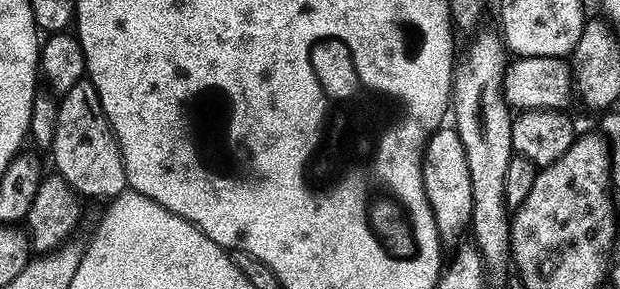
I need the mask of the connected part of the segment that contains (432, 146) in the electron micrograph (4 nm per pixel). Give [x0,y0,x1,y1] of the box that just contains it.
[423,127,473,238]

